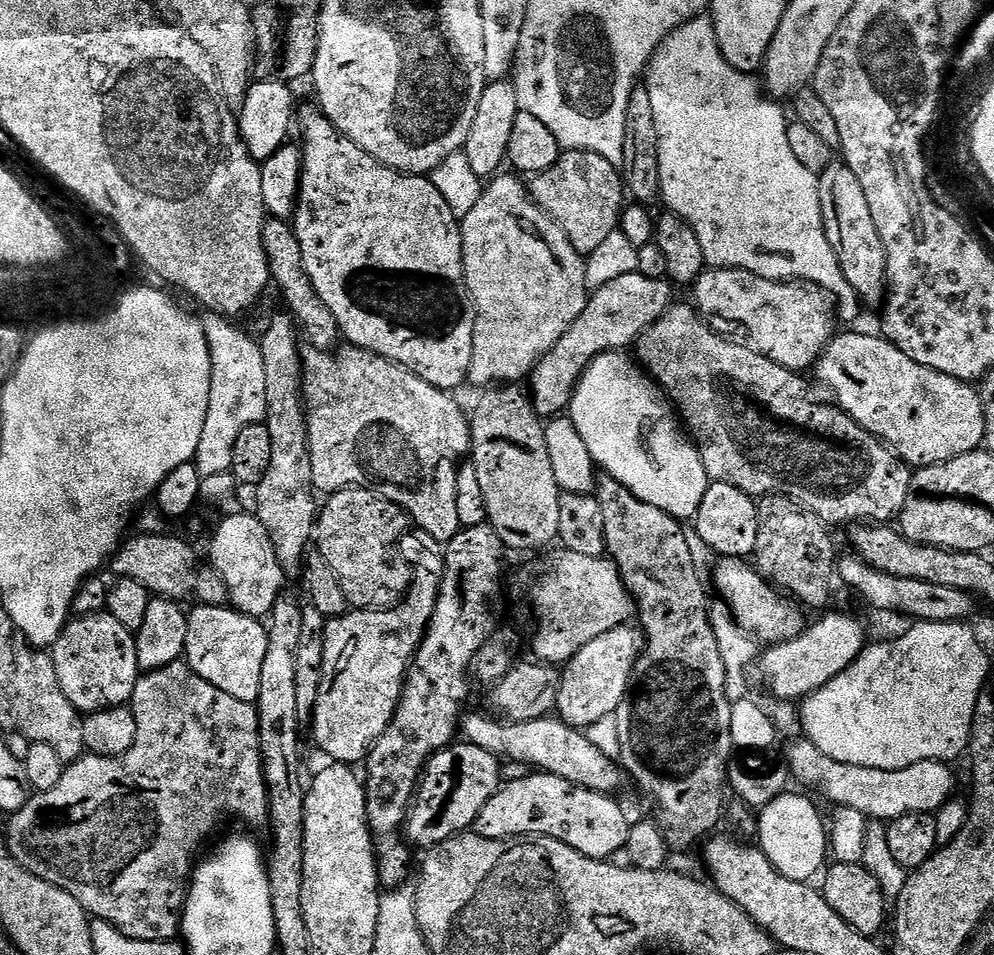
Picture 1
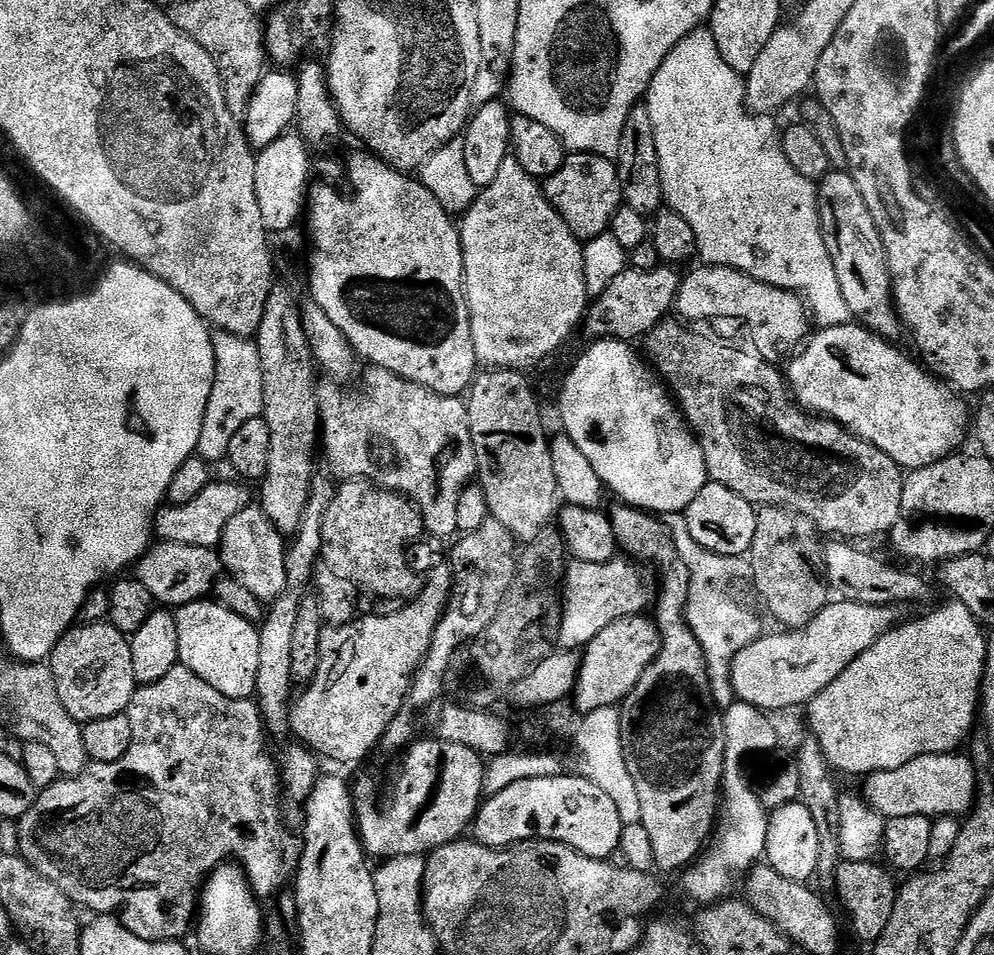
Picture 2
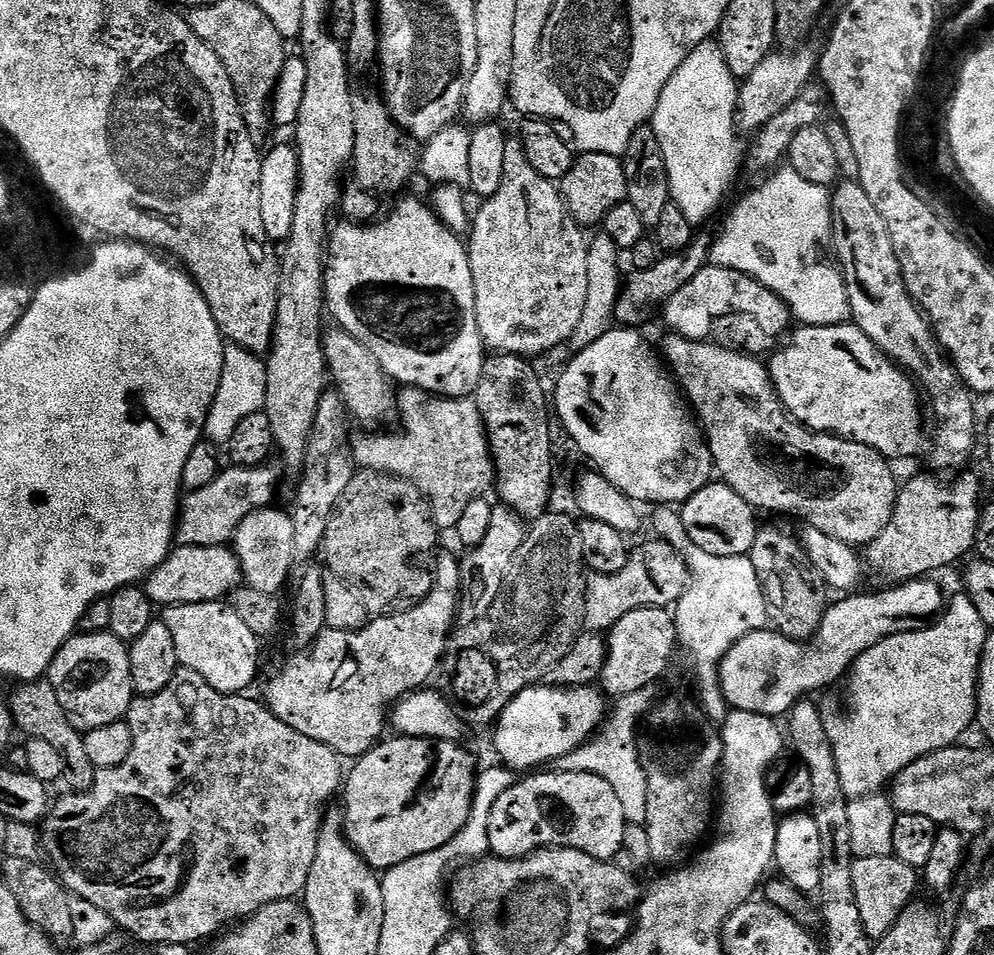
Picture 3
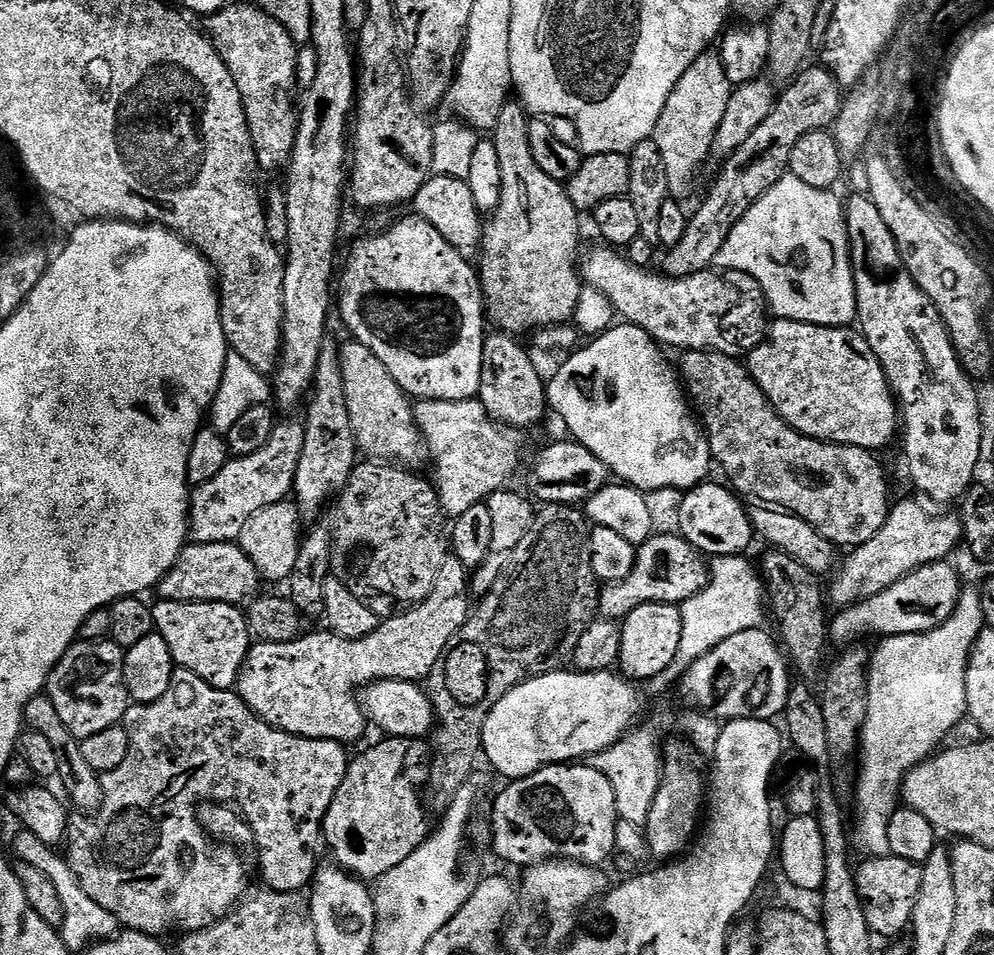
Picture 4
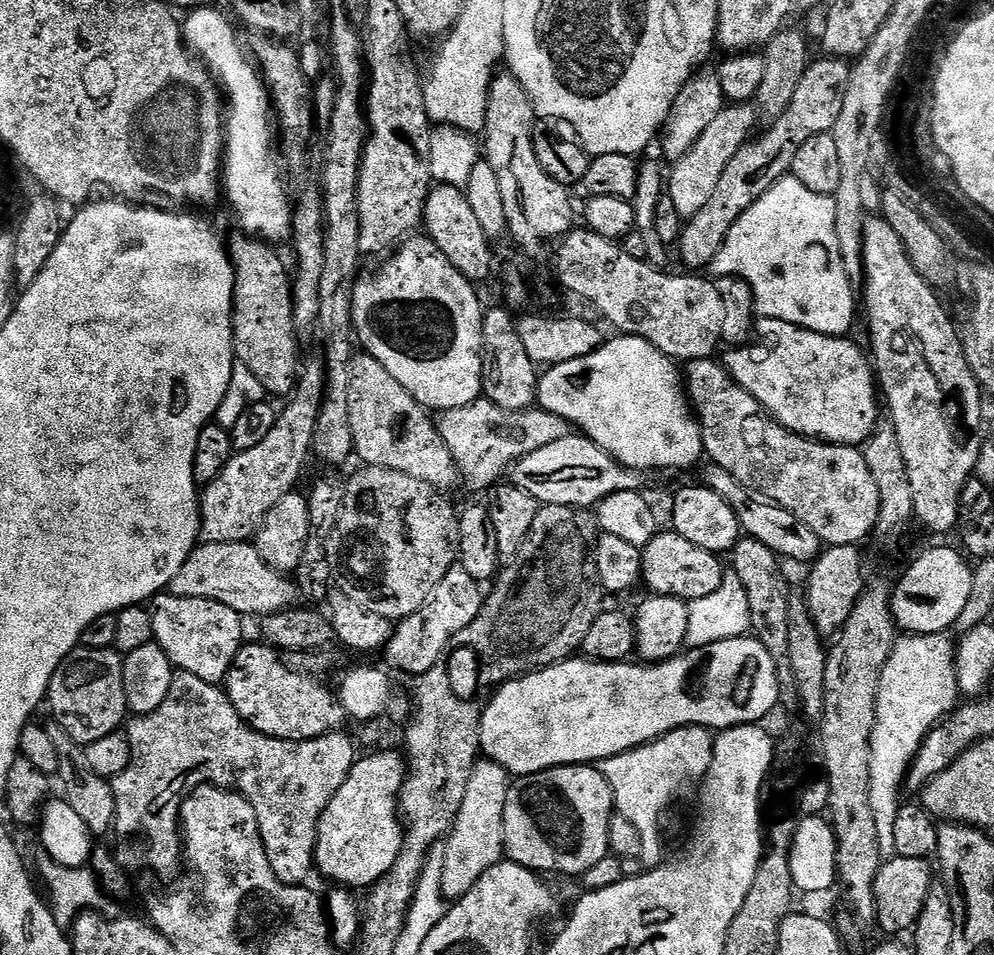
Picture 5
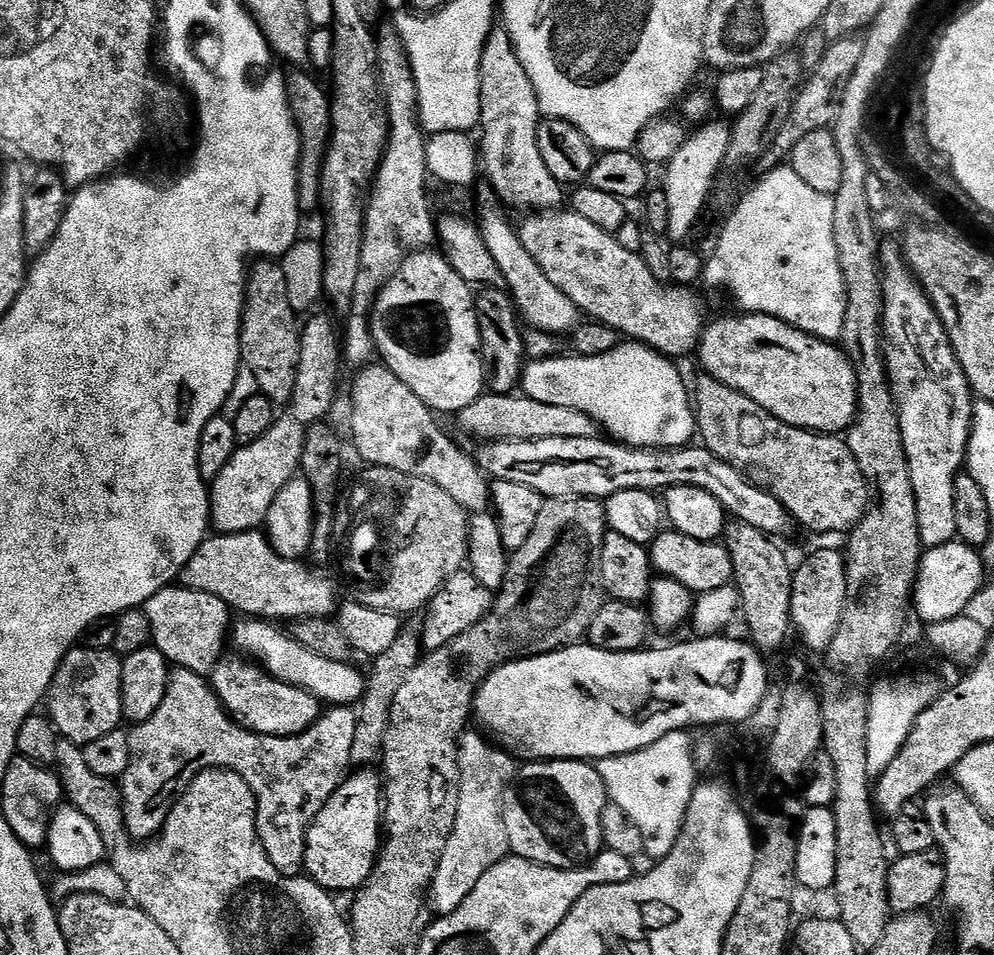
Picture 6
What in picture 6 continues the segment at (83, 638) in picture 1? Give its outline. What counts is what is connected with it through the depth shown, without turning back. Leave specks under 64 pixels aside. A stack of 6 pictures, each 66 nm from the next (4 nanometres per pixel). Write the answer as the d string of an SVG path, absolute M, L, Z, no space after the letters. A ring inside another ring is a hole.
M72 647L48 687L47 704L47 715L65 740L83 746L110 734L124 720L121 657L107 648Z

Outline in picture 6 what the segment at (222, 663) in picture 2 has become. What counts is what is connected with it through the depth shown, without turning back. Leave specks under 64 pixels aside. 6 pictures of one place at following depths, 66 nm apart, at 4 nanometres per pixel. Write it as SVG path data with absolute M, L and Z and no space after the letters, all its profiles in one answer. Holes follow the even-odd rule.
M169 586L158 590L154 598L150 598L142 605L142 610L150 618L152 644L168 659L169 665L197 672L203 677L207 677L216 669L217 662L225 655L224 643L227 640L229 643L230 629L234 624L234 613L226 602L222 602L222 598L214 598L214 594L202 594L202 590Z

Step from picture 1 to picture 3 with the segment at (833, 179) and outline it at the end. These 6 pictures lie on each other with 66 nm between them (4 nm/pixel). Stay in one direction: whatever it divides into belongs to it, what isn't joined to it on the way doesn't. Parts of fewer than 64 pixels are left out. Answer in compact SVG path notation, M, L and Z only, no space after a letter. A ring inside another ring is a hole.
M841 179L831 189L832 247L834 259L844 273L851 323L856 324L904 369L926 397L936 421L930 424L930 444L936 447L932 464L936 468L960 468L967 462L967 452L976 444L976 404L973 393L960 380L951 360L945 356L936 334L923 312L917 308L906 290L898 258L886 222L870 202L866 190L855 180Z

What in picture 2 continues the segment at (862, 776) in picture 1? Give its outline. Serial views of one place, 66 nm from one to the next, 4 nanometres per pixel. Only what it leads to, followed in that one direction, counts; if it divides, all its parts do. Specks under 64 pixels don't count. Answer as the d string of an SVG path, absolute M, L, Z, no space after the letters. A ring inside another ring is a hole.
M959 751L942 754L926 754L922 758L914 758L914 762L906 762L906 766L891 768L885 772L873 772L863 781L864 800L885 821L894 818L911 818L914 814L939 818L942 816L967 817L976 802L976 781L978 769L967 755L960 756Z

